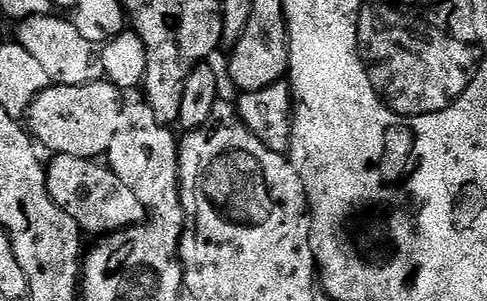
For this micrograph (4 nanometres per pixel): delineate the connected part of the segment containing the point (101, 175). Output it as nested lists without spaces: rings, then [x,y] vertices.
[[[53,154],[49,159],[52,160],[46,163],[46,185],[50,189],[50,197],[62,213],[70,213],[70,217],[74,217],[85,236],[107,237],[113,231],[124,231],[144,222],[146,208],[130,189],[126,189],[126,185],[122,185],[122,181],[118,181],[111,167],[96,159],[73,155]]]

